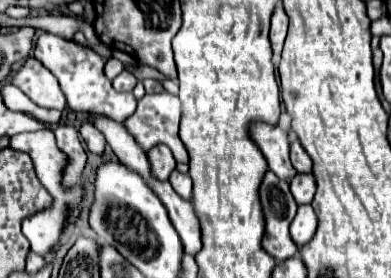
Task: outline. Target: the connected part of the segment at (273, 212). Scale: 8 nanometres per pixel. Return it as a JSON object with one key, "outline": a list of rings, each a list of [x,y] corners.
{"outline":[[[268,171],[260,185],[260,201],[266,217],[266,235],[262,247],[276,261],[294,257],[298,253],[298,245],[290,239],[288,227],[296,215],[298,205],[290,193],[290,185]]]}

